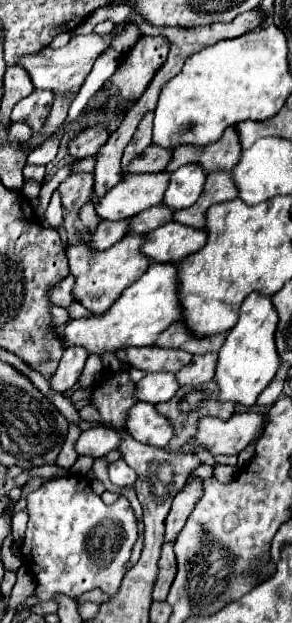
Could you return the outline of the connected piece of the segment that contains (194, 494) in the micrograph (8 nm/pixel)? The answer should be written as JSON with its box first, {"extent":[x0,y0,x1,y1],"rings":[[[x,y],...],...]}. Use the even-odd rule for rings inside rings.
{"extent":[163,478,201,542],"rings":[[[193,478],[193,482],[175,496],[175,500],[171,504],[171,512],[167,516],[167,524],[165,524],[165,538],[163,538],[165,542],[177,540],[177,536],[179,536],[185,520],[189,518],[191,510],[195,508],[195,502],[199,500],[199,496],[201,496],[201,480],[199,478],[197,480]]]}

